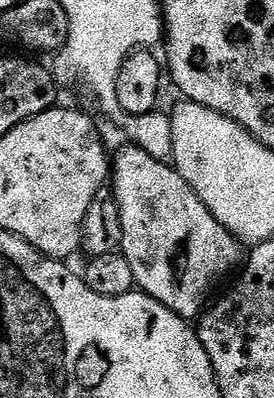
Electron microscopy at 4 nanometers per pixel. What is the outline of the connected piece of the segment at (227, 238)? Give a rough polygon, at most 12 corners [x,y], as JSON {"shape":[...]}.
{"shape":[[115,154],[134,283],[196,319],[242,243],[178,170]]}

